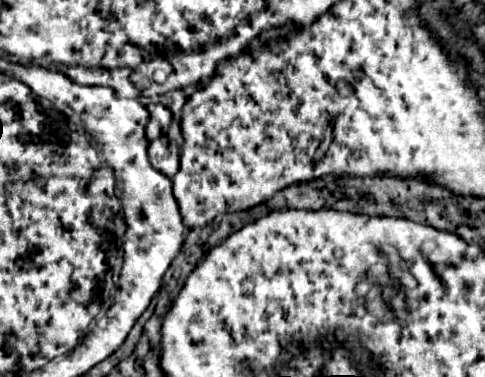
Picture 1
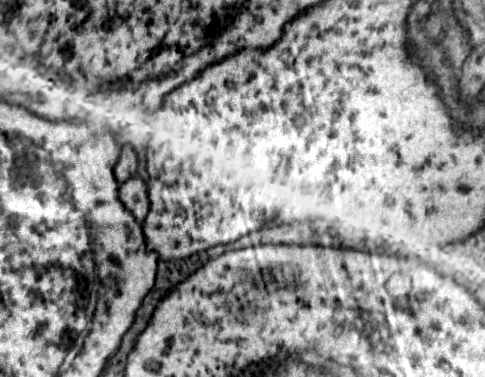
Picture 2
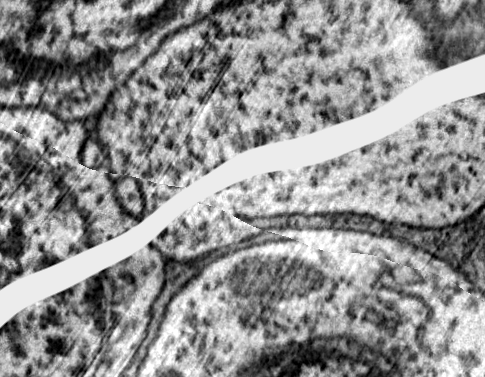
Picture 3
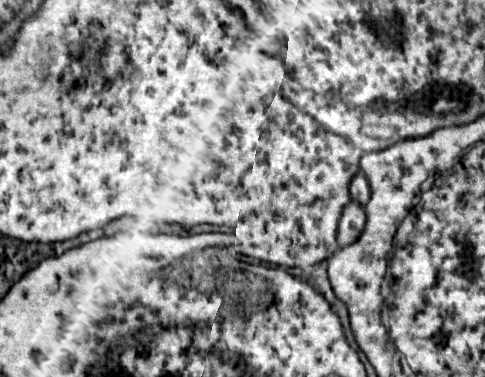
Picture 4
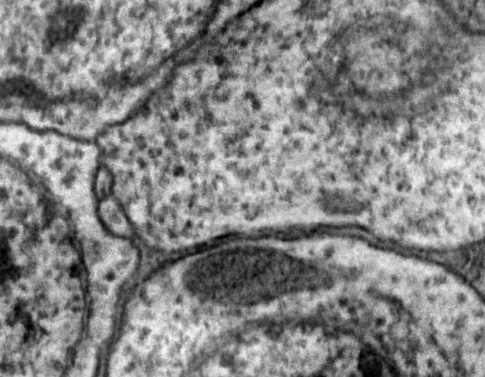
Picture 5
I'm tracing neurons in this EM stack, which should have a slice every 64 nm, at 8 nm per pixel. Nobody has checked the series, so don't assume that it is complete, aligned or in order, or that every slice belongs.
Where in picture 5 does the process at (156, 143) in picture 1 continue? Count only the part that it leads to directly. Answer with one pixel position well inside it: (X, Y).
(111, 215)

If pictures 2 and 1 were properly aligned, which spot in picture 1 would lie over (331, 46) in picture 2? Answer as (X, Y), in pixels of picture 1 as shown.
(378, 13)

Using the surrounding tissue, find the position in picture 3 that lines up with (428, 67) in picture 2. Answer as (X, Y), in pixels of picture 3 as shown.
(395, 22)

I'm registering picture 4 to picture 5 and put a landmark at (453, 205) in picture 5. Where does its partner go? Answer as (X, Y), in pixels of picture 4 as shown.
(26, 202)

